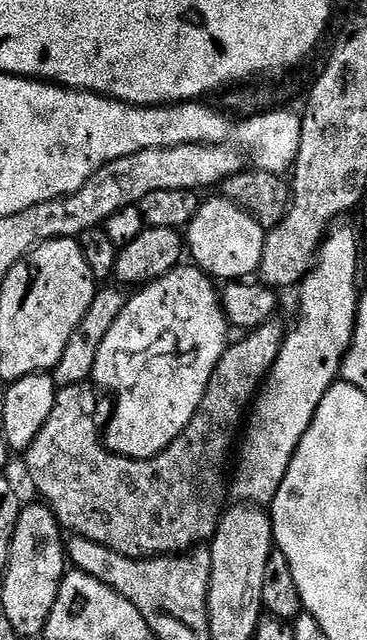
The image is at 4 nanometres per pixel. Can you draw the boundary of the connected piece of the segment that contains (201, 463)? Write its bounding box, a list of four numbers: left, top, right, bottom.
[26,316,286,558]

